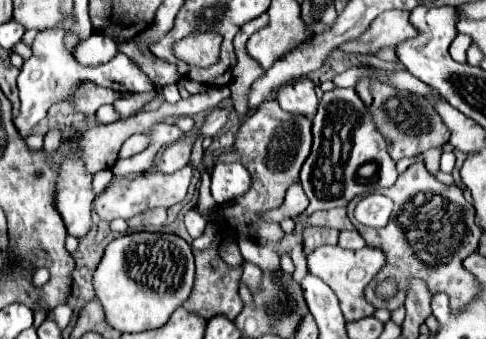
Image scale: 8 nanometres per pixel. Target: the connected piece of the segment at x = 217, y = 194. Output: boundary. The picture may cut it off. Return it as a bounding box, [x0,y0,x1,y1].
[210,164,250,204]

